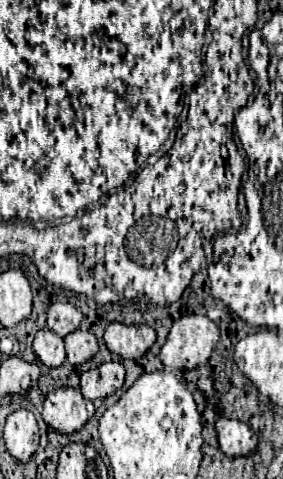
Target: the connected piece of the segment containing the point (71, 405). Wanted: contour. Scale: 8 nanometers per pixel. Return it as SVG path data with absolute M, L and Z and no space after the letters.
M60 388L44 400L44 422L62 434L74 434L94 416L94 404L76 388Z

